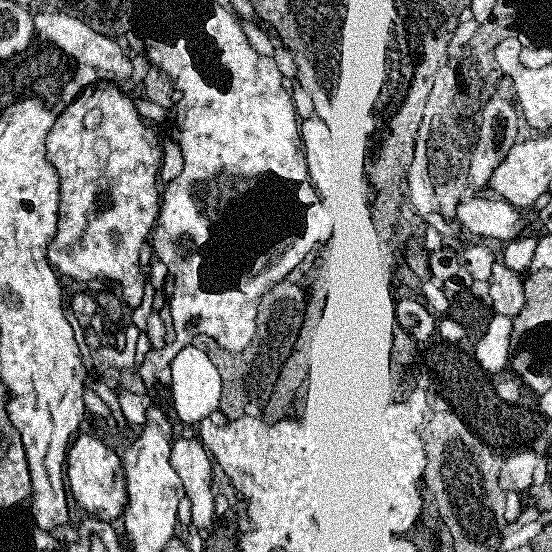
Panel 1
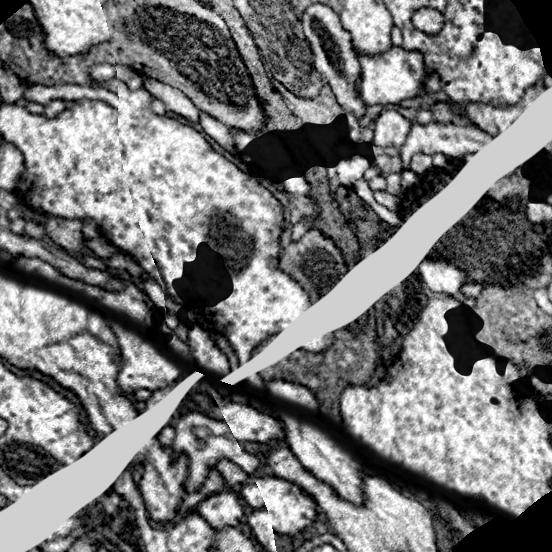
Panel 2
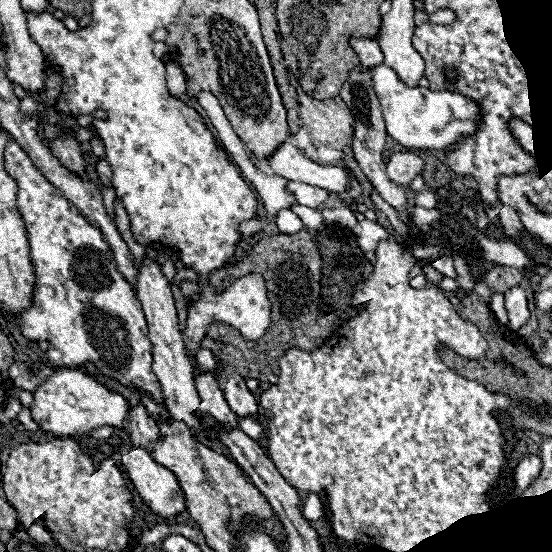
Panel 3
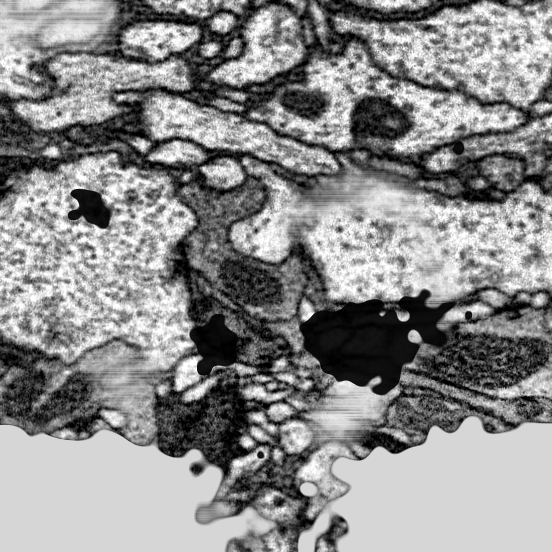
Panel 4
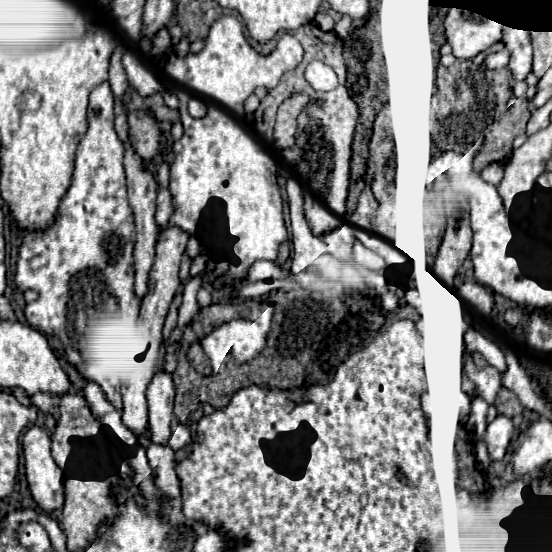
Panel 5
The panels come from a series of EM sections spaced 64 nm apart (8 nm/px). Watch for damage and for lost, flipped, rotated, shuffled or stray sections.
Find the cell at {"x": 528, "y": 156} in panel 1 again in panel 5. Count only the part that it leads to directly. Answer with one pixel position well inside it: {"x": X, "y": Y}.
{"x": 526, "y": 164}

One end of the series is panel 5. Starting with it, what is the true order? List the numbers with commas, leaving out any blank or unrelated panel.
5, 3, 4, 2, 1

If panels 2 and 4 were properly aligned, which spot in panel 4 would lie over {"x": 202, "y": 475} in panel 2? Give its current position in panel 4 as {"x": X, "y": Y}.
{"x": 260, "y": 35}

